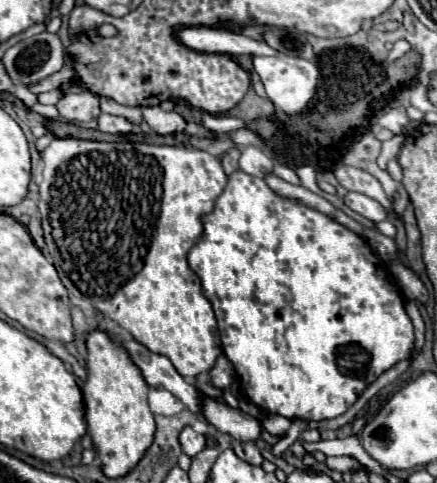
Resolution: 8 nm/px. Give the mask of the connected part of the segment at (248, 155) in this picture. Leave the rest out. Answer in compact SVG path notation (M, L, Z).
M245 147L239 159L239 169L253 177L265 177L271 173L273 161L259 147Z

